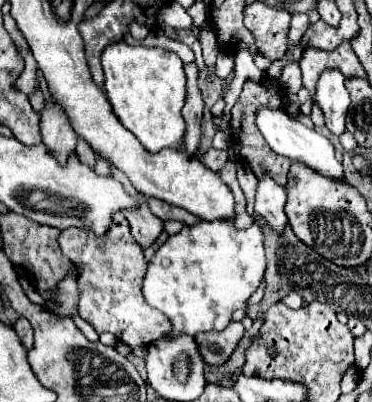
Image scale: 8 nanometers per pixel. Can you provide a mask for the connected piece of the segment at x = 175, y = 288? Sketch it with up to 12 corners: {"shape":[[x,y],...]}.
{"shape":[[266,219],[170,235],[144,299],[170,335],[222,331],[260,287]]}

